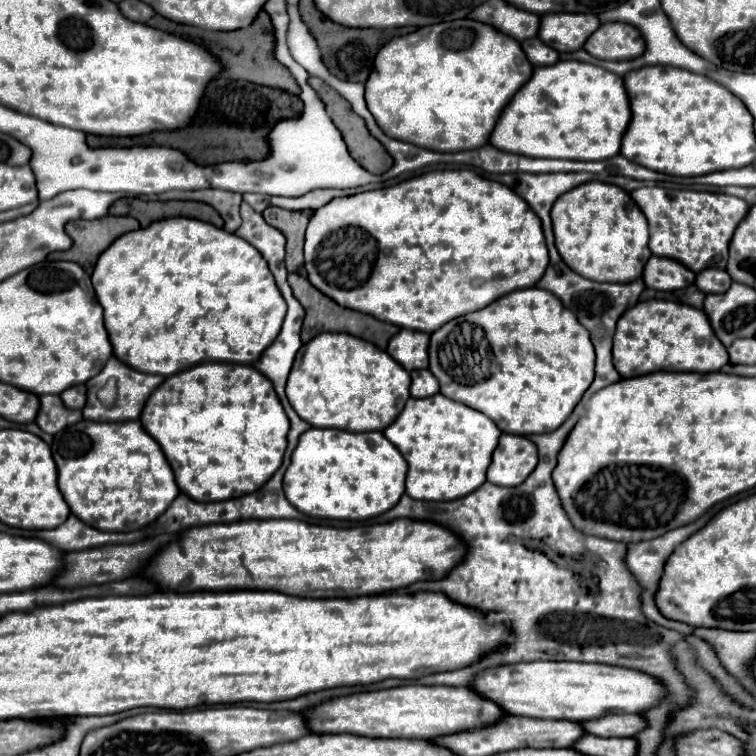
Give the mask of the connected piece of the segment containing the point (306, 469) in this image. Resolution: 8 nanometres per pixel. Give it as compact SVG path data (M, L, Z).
M310 427L300 435L300 443L292 455L292 463L284 473L284 493L286 499L302 513L310 517L322 519L348 519L348 521L362 521L384 511L392 509L400 497L404 495L404 475L408 465L404 457L382 433L368 431L368 433L348 433L340 429L316 429Z

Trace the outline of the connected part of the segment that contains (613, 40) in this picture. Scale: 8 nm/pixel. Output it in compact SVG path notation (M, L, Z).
M604 23L588 37L584 49L598 59L628 61L644 53L644 39L640 31L628 23Z

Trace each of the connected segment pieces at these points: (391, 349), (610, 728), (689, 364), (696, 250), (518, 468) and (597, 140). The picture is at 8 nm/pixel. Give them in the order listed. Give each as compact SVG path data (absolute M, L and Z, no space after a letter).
M402 329L388 343L388 353L406 369L426 369L428 367L428 341L430 337L420 331Z
M606 715L604 719L592 719L582 723L590 735L598 737L634 737L648 727L642 715Z
M640 301L630 307L614 333L614 367L622 377L652 371L720 371L728 363L726 347L716 339L702 309L674 301Z
M658 186L640 187L630 195L650 223L652 255L676 259L696 273L700 273L706 267L726 267L730 239L734 235L734 229L748 211L746 201L732 195L668 190Z
M504 433L494 449L486 477L494 485L516 487L534 471L536 463L536 445L528 437Z
M582 61L536 67L532 79L502 111L490 143L502 151L544 159L602 161L620 153L632 111L624 79Z

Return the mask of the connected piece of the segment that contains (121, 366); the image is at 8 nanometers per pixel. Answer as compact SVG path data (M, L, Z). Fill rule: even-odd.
M110 357L108 363L104 365L104 369L92 377L86 387L88 387L88 401L86 401L86 407L84 407L84 419L92 419L92 421L134 421L140 417L140 411L148 399L148 395L164 381L162 375L152 375L152 373L142 373L142 371L136 371L132 367L128 367L126 363L122 363L120 359L116 357ZM114 377L118 381L118 395L116 395L116 403L112 407L106 407L100 399L98 399L98 389L110 379Z

